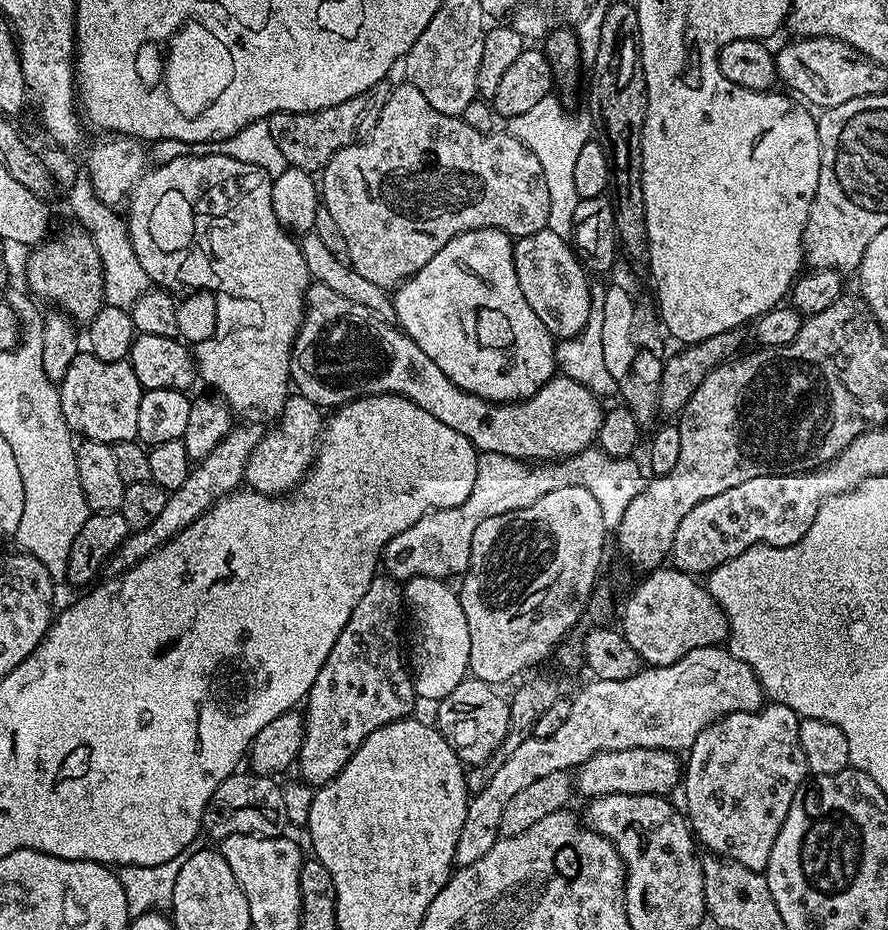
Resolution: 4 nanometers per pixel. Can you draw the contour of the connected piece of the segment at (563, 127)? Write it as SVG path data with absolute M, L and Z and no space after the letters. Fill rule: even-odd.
M556 94L542 98L542 102L538 102L531 110L526 110L526 114L511 117L506 128L511 136L528 147L534 158L538 158L542 174L546 174L546 187L550 189L550 218L547 228L554 234L568 238L572 235L574 210L578 210L578 202L581 200L578 190L574 190L574 166L582 146L590 139L591 132L588 131L592 124L584 116L571 116L559 98L561 99Z

